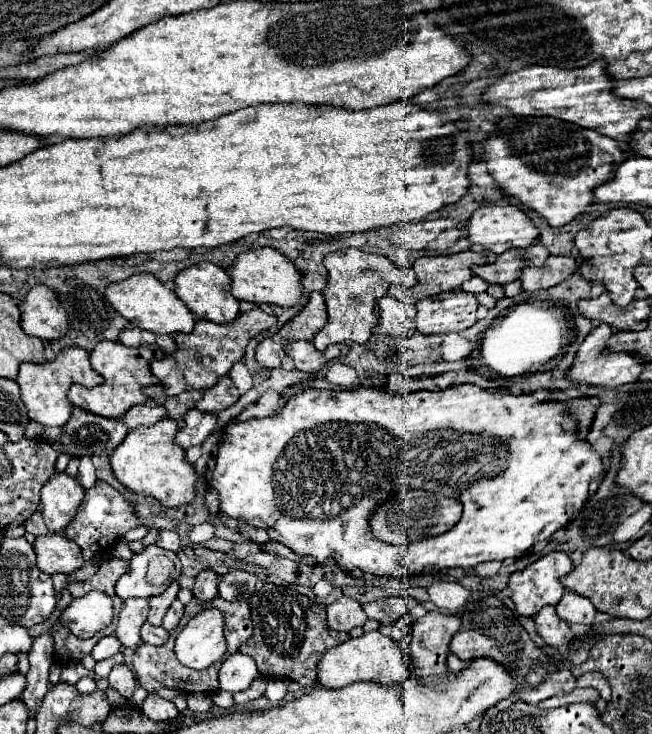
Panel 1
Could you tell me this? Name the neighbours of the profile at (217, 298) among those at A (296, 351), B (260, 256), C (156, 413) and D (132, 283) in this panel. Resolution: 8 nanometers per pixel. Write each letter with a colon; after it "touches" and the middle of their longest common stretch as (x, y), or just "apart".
A: apart
B: touches (230, 286)
C: apart
D: touches (185, 305)

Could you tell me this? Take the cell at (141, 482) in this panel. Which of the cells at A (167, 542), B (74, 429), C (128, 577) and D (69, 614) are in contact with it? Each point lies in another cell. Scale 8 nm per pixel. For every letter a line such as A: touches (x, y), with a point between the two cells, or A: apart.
A: apart
B: touches (121, 442)
C: apart
D: apart

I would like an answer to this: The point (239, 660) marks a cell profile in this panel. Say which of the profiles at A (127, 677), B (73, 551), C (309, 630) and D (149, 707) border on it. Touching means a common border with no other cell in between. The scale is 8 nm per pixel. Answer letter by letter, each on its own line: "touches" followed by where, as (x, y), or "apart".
A: apart
B: apart
C: touches (253, 661)
D: apart

